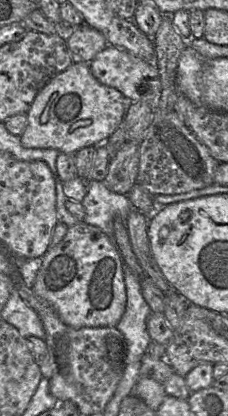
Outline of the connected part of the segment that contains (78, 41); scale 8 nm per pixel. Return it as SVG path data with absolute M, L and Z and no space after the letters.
M85 23L75 27L66 43L72 63L90 63L99 52L108 46L105 36Z

